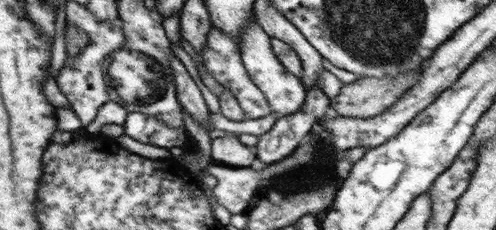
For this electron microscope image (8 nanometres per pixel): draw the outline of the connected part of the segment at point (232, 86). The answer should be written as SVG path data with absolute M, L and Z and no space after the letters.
M212 27L207 35L207 44L200 53L200 59L202 59L202 63L204 63L207 71L214 76L214 79L228 88L234 94L234 97L237 97L246 118L258 119L259 117L266 117L266 115L270 115L273 112L266 96L260 91L259 87L254 85L252 78L248 75L241 58L239 44L225 31Z

